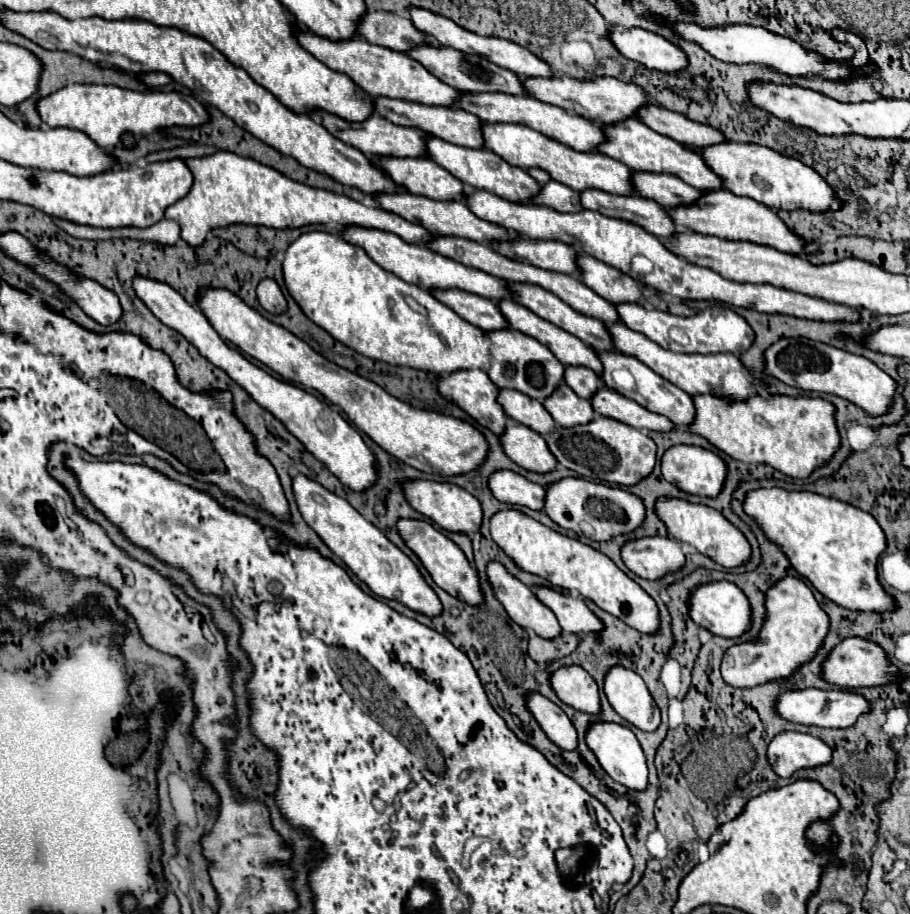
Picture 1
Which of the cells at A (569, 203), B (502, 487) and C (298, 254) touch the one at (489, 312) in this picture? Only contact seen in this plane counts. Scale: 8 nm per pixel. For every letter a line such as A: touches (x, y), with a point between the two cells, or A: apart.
A: apart
B: apart
C: touches (453, 311)

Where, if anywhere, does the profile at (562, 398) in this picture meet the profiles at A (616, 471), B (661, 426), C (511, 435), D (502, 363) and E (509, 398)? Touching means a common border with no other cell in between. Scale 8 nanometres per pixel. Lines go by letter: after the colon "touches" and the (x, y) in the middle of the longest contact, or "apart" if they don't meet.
A: touches (576, 424)
B: touches (591, 406)
C: apart
D: touches (552, 391)
E: touches (548, 412)

